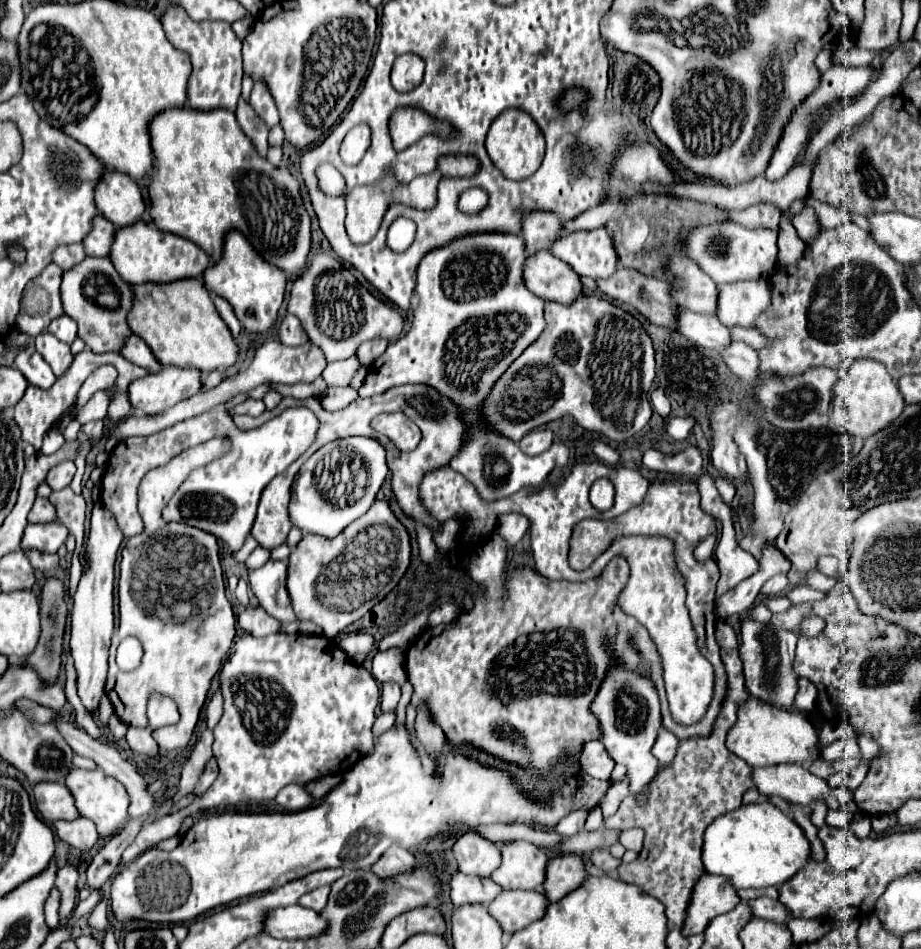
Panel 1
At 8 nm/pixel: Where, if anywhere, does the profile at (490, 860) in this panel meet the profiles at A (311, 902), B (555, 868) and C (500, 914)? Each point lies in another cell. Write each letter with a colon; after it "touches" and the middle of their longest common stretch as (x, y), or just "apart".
A: apart
B: apart
C: apart

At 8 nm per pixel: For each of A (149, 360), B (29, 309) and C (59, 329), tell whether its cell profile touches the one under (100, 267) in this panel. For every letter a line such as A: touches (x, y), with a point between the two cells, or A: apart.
A: touches (124, 341)
B: touches (60, 294)
C: touches (74, 321)

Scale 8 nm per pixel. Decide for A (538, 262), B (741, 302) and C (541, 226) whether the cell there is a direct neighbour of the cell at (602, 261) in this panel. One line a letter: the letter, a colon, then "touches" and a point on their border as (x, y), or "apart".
A: touches (564, 262)
B: apart
C: touches (555, 240)

